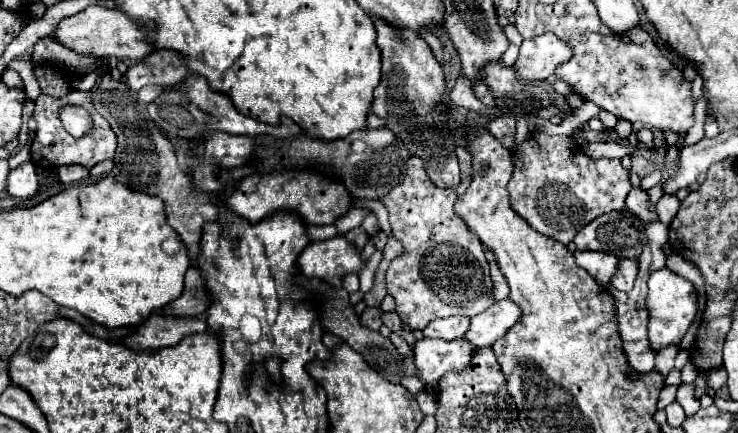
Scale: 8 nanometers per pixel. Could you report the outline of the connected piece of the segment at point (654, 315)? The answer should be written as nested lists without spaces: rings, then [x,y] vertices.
[[[660,268],[654,270],[648,278],[648,296],[646,296],[646,310],[648,310],[648,340],[650,340],[650,348],[654,352],[670,346],[670,344],[680,344],[682,336],[686,334],[688,326],[692,324],[694,316],[696,316],[696,290],[694,286],[674,274],[668,268]]]

